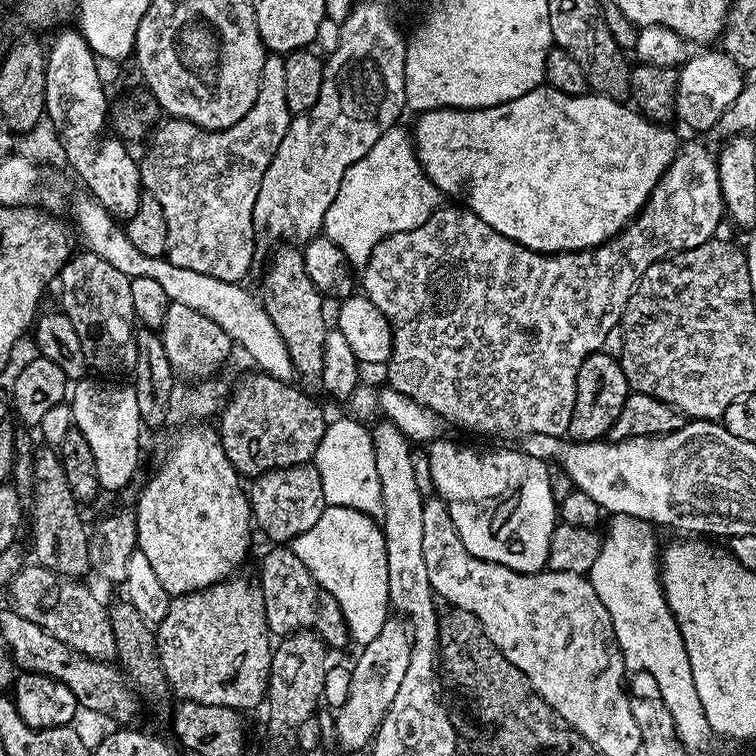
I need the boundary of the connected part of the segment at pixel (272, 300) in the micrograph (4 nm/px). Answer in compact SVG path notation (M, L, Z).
M287 242L281 243L277 248L280 249L277 250L276 257L273 258L272 265L264 276L262 303L266 314L270 314L270 322L274 322L278 334L282 334L282 342L286 342L286 350L294 362L297 377L301 381L304 379L308 384L314 383L315 380L317 383L324 375L324 347L330 331L330 324L324 321L325 297L320 289L314 286L314 282L310 282L310 274L306 274L303 251Z

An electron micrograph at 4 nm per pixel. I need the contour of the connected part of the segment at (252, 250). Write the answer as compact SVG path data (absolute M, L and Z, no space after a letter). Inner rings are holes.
M265 55L258 98L254 106L221 132L206 132L197 124L176 117L156 132L146 154L141 155L141 187L161 203L166 219L165 257L172 265L198 270L219 280L243 281L256 256L254 202L262 178L286 138L293 112L286 106L284 56Z

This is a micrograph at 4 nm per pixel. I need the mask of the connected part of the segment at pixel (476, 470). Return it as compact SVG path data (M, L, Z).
M437 438L427 445L426 451L428 461L430 462L430 474L432 475L433 486L438 493L439 499L448 505L448 513L470 554L474 554L480 560L489 560L495 564L501 564L507 568L517 570L533 570L542 572L548 568L548 555L552 549L552 535L556 530L558 523L558 505L554 494L550 490L550 474L548 473L549 465L538 458L530 458L530 454L512 448L492 448L489 452L479 452L476 448L471 448L468 444L455 444L452 440Z

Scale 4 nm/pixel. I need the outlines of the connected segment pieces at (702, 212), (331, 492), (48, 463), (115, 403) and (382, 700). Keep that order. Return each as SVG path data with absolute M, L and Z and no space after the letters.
M688 144L685 148L683 145L672 160L672 165L664 171L662 178L654 186L639 216L631 220L614 239L607 240L605 244L599 244L597 248L589 248L582 252L557 252L555 254L535 252L522 246L517 240L498 234L498 230L482 222L478 214L469 212L463 206L452 206L456 208L441 206L434 214L430 214L430 218L426 218L426 222L422 222L422 226L414 226L414 230L395 232L382 242L378 242L378 246L374 246L367 262L362 266L362 272L364 272L362 292L374 302L374 306L378 306L378 310L382 310L382 314L386 314L392 327L392 357L386 365L387 383L398 394L412 398L414 402L434 410L434 414L438 414L445 425L457 424L460 428L469 428L472 432L485 432L488 436L523 438L530 434L550 434L563 437L567 433L574 414L578 372L582 370L582 364L586 362L586 358L601 351L605 347L604 343L607 342L608 335L615 328L617 331L621 327L628 300L636 287L640 285L642 274L646 274L646 270L654 266L654 262L671 256L673 252L684 252L688 248L702 246L719 233L716 231L720 228L720 219L723 221L726 213L716 162L717 157L713 153L712 156L708 153L706 145Z
M355 418L347 419L333 419L327 425L321 444L317 448L314 463L322 478L324 502L328 506L346 506L359 512L376 514L381 511L383 498L372 434L361 421Z
M42 446L33 455L35 486L30 497L32 504L32 544L30 552L35 563L46 570L54 570L59 576L68 576L71 580L80 580L84 575L89 575L92 563L90 562L90 550L88 538L90 535L89 525L84 525L80 517L81 505L76 501L73 488L66 479L66 472L62 468L59 453L49 446Z
M85 378L73 385L70 396L73 425L90 443L101 489L120 492L135 478L140 462L140 432L143 424L138 414L137 392L128 382L112 378L92 379L96 380Z
M390 618L374 642L359 649L356 665L351 665L350 690L346 702L336 711L336 740L348 752L367 749L373 743L385 714L391 710L394 696L405 677L412 652L412 629L404 618Z

